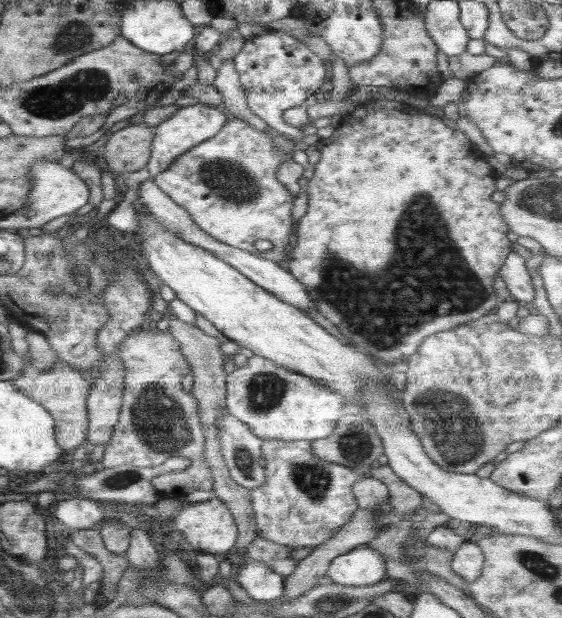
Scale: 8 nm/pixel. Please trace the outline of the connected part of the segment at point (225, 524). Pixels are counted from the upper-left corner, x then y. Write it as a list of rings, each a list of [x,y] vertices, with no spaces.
[[[213,498],[204,502],[190,503],[189,506],[183,507],[183,510],[180,510],[170,522],[173,528],[181,531],[185,542],[187,541],[193,549],[201,553],[215,555],[226,553],[235,547],[238,528],[229,507],[221,499]]]

